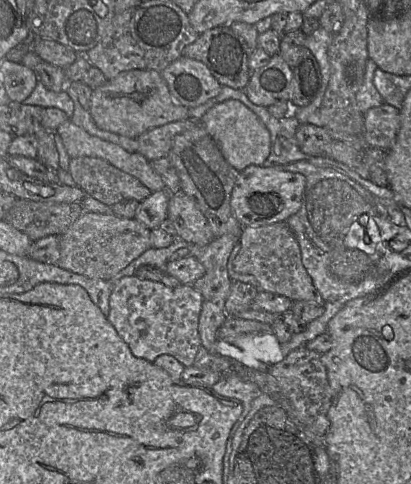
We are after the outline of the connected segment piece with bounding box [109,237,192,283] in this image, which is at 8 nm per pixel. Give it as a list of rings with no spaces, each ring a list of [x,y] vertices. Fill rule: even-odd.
[[[174,237],[173,242],[165,248],[149,248],[135,258],[128,266],[117,273],[112,279],[116,283],[125,276],[135,275],[137,269],[141,266],[152,266],[157,269],[165,269],[166,263],[170,260],[171,255],[179,248],[190,247],[190,243],[181,238]]]

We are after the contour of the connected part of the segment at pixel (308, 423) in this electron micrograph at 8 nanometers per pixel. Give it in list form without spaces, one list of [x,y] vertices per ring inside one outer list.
[[[306,346],[290,351],[285,358],[267,371],[277,380],[284,396],[291,402],[296,416],[303,426],[313,433],[325,436],[330,428],[328,410],[332,404],[332,392],[327,369],[321,360],[322,354]]]

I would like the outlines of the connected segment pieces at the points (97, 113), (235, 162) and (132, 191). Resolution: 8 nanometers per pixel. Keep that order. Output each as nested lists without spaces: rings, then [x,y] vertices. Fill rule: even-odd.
[[[129,70],[121,72],[104,85],[92,90],[89,112],[96,126],[105,131],[136,139],[149,129],[189,118],[188,108],[177,103],[171,96],[160,72],[155,70]]]
[[[225,100],[211,107],[200,119],[219,146],[226,161],[238,172],[250,165],[262,165],[270,152],[270,133],[260,119],[242,102]]]
[[[98,157],[71,158],[68,171],[86,195],[109,207],[123,199],[141,202],[152,193],[137,178]]]

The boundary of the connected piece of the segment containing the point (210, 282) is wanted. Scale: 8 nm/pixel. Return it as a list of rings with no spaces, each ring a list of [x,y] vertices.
[[[231,234],[213,238],[205,247],[194,247],[193,255],[202,263],[205,268],[204,275],[193,284],[194,289],[203,296],[203,303],[199,317],[199,334],[201,345],[210,353],[216,353],[217,331],[227,318],[225,302],[230,293],[231,279],[228,275],[227,261],[233,246],[238,243],[239,237]]]

